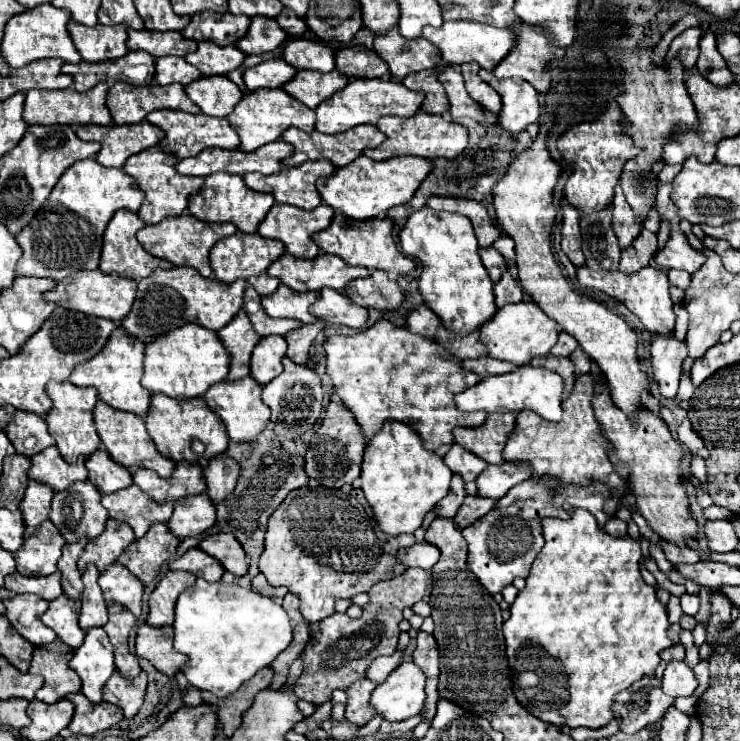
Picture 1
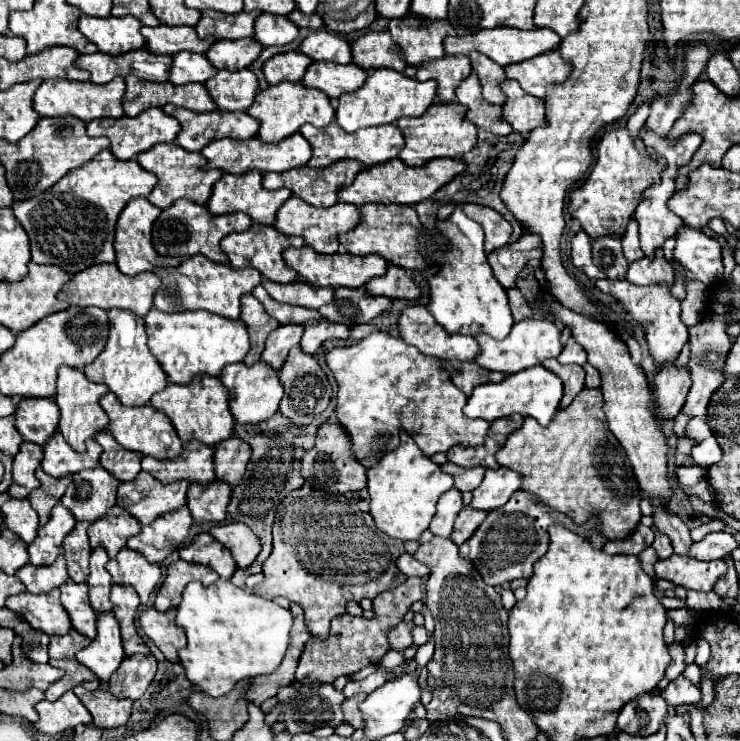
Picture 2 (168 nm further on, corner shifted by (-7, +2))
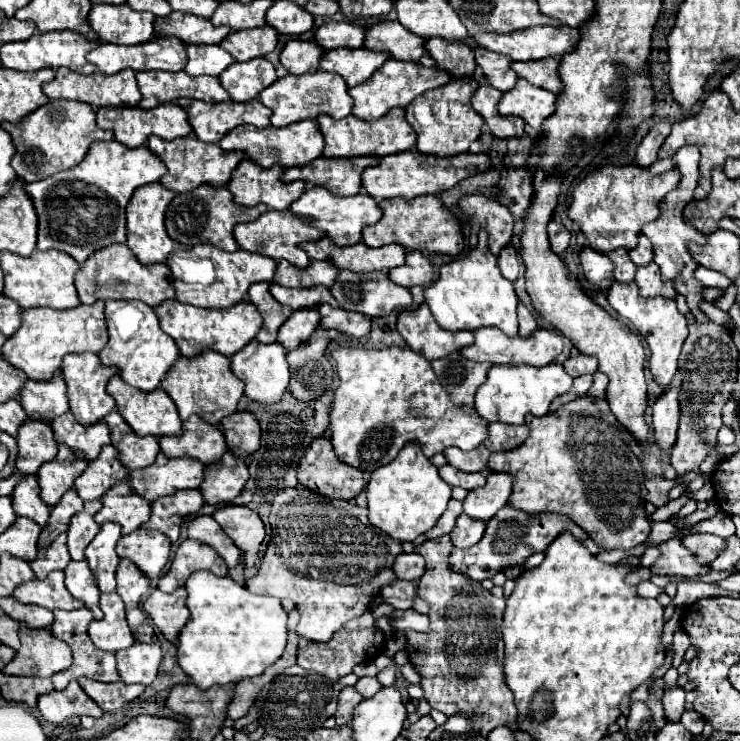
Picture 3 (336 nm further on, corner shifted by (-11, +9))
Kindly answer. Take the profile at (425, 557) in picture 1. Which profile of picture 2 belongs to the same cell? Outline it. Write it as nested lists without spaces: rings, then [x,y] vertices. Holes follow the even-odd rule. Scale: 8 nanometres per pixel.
[[[401,554],[397,560],[397,568],[405,574],[405,576],[419,576],[425,578],[429,574],[429,568],[421,562],[417,562],[411,554]]]

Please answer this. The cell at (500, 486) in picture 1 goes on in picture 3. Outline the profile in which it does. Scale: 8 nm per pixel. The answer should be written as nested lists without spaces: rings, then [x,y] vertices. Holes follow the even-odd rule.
[[[491,471],[485,487],[469,491],[469,495],[463,501],[463,511],[473,519],[481,521],[491,519],[509,501],[511,485],[513,485],[513,475]]]

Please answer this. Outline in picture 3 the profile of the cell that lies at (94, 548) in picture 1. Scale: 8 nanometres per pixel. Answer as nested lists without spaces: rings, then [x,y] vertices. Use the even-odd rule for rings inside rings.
[[[129,477],[115,485],[115,489],[109,489],[109,493],[105,493],[101,497],[101,511],[95,513],[95,521],[99,525],[113,521],[121,525],[121,537],[133,533],[135,529],[139,529],[145,521],[149,521],[149,509],[151,505],[147,501],[141,501],[141,497],[137,493],[131,493],[131,485],[129,485]]]

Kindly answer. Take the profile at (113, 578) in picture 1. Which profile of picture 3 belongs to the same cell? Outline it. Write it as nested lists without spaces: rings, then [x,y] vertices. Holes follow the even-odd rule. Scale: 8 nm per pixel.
[[[137,529],[135,533],[121,537],[117,543],[117,555],[133,561],[149,581],[159,577],[169,559],[169,549],[171,543],[161,537],[161,533],[145,529]]]

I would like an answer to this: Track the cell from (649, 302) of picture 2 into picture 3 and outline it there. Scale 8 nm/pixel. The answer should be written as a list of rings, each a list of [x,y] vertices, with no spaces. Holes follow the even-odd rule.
[[[613,281],[613,285],[607,291],[607,299],[609,299],[611,307],[621,317],[627,317],[637,327],[637,331],[645,337],[645,341],[651,349],[651,359],[649,359],[651,373],[661,385],[669,385],[677,371],[677,359],[681,353],[681,345],[689,335],[687,319],[685,319],[685,315],[681,315],[677,311],[675,301],[665,299],[665,297],[643,297],[633,281],[631,283]]]

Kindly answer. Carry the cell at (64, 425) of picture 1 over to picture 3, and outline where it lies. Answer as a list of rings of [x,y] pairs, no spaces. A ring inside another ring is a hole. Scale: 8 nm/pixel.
[[[71,353],[71,357],[63,357],[61,369],[63,369],[63,379],[67,383],[69,409],[81,425],[93,425],[95,421],[101,421],[107,413],[115,409],[115,401],[105,391],[109,379],[117,373],[115,367],[99,365],[99,357],[95,353],[81,353],[81,355]]]

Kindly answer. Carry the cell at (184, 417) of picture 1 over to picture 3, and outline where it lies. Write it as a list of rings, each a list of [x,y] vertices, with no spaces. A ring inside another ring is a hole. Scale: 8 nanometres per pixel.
[[[203,353],[199,361],[179,361],[171,367],[171,373],[161,381],[163,391],[177,405],[181,421],[187,421],[191,415],[203,417],[211,425],[221,425],[221,419],[237,411],[237,403],[243,397],[243,381],[239,381],[231,369],[229,359],[219,357],[219,353]]]

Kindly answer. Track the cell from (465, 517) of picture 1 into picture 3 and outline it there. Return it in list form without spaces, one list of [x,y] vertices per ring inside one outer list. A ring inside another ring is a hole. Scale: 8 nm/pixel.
[[[461,513],[459,519],[457,519],[455,529],[451,531],[451,541],[453,541],[455,547],[467,549],[467,547],[475,545],[481,539],[483,531],[485,531],[485,523],[483,521],[467,517],[465,513]]]

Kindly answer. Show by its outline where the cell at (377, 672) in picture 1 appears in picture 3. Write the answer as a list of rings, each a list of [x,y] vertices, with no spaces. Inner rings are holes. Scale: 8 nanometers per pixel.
[[[359,677],[359,681],[355,683],[355,689],[363,695],[363,697],[373,697],[373,693],[377,693],[381,687],[377,677]]]

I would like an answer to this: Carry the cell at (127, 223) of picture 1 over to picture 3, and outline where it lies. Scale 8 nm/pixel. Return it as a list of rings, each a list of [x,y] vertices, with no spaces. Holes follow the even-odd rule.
[[[151,183],[151,185],[139,187],[127,205],[127,247],[133,251],[137,261],[143,265],[163,263],[169,253],[181,249],[179,243],[175,243],[167,237],[165,225],[163,225],[165,209],[173,197],[175,197],[175,193],[171,193],[169,189],[159,187],[159,183]]]

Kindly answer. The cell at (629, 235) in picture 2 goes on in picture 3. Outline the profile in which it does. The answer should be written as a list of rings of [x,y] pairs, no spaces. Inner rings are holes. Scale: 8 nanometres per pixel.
[[[639,235],[639,243],[635,249],[629,251],[629,257],[635,265],[645,265],[651,261],[653,253],[651,253],[651,241],[647,241],[645,235]]]

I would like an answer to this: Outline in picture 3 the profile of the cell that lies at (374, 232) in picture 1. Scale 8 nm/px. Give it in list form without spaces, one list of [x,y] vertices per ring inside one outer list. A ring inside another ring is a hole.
[[[423,195],[411,201],[379,201],[383,217],[375,225],[363,227],[363,243],[369,247],[383,247],[389,243],[397,243],[405,247],[409,253],[419,251],[425,255],[445,253],[459,255],[463,251],[463,233],[457,219],[443,207],[437,195]]]

